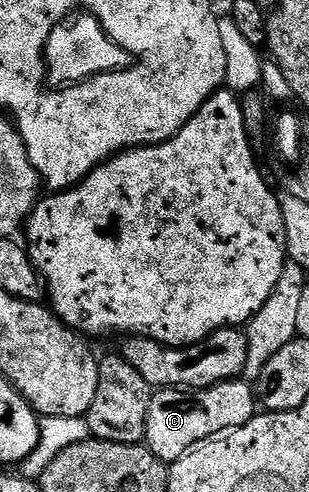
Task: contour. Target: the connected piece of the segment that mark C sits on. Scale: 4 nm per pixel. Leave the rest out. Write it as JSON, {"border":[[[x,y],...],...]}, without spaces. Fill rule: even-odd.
{"border":[[[245,380],[221,382],[203,390],[162,388],[150,396],[144,444],[161,462],[169,464],[189,454],[204,440],[216,436],[216,432],[248,424],[255,413],[256,390]]]}

